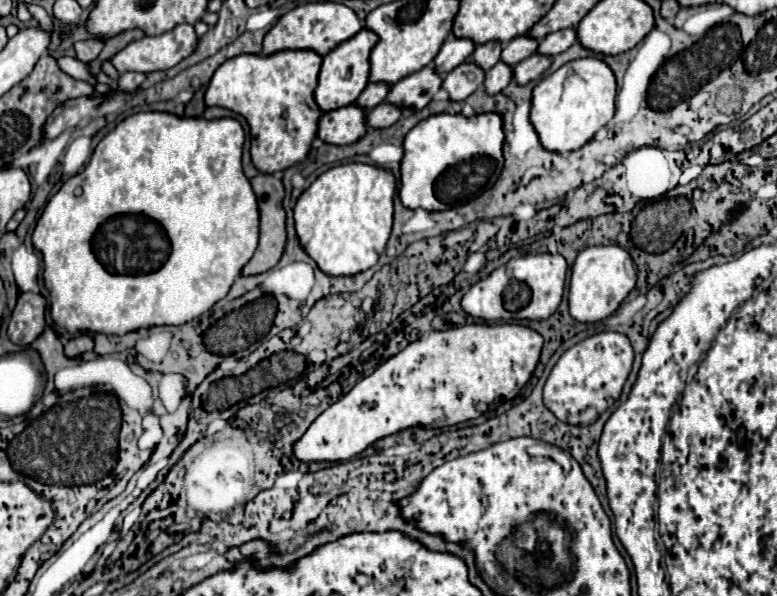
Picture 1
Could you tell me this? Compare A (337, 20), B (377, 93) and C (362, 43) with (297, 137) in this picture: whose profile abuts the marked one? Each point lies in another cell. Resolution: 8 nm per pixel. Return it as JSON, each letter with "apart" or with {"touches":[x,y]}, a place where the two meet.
{"A":{"touches":[294,49]},"B":"apart","C":{"touches":[316,87]}}

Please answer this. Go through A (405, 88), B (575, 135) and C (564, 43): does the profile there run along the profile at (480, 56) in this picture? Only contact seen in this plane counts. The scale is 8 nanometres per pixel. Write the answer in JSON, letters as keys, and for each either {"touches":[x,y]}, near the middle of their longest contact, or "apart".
{"A":"apart","B":"apart","C":"apart"}

